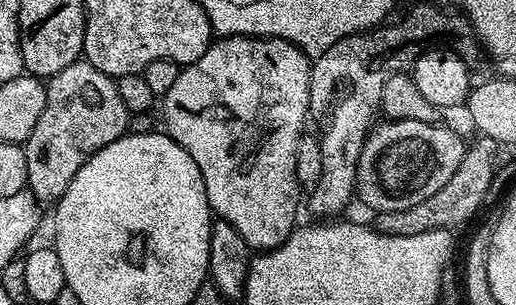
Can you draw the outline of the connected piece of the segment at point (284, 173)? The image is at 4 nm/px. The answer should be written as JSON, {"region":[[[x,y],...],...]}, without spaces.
{"region":[[[231,35],[211,42],[210,48],[194,63],[185,64],[179,70],[172,89],[161,100],[162,119],[166,122],[165,134],[175,139],[180,146],[196,161],[196,169],[200,169],[200,177],[204,177],[204,189],[210,202],[211,212],[221,222],[232,225],[240,237],[251,249],[265,253],[279,247],[296,229],[298,219],[298,142],[302,139],[302,126],[306,123],[306,114],[311,114],[310,101],[310,64],[311,60],[302,54],[302,48],[286,42],[284,39],[267,39],[248,35]]]}

